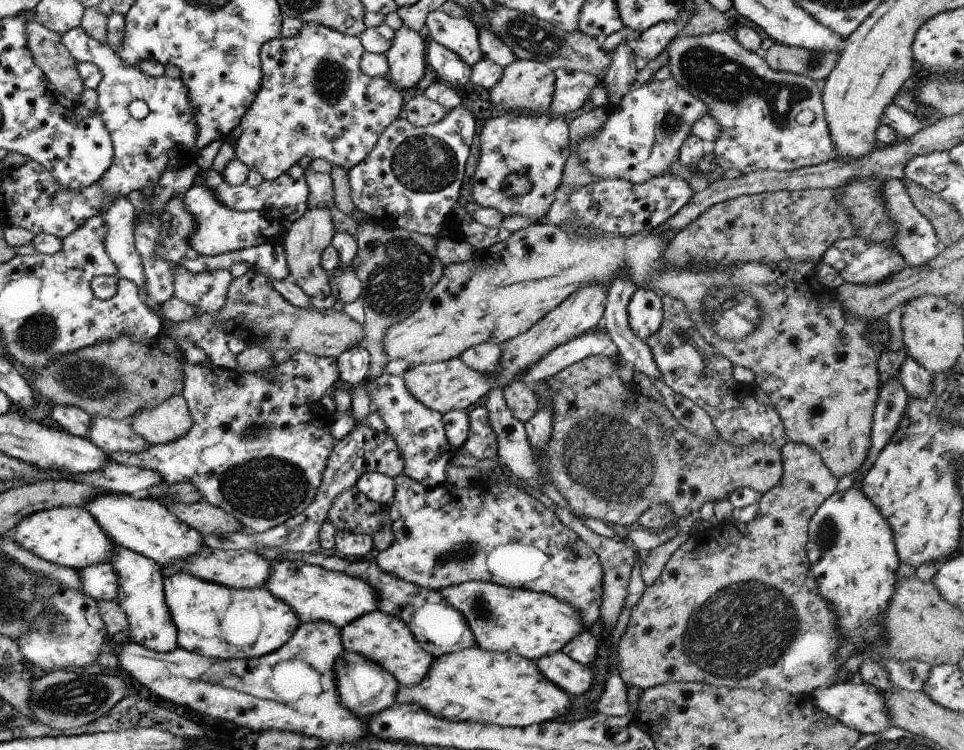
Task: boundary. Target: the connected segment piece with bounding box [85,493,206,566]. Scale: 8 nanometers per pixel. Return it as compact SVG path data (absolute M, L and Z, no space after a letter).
M119 493L98 494L86 504L85 510L96 518L98 525L113 543L142 554L160 566L170 566L174 562L186 560L206 548L204 535L190 528L186 522L179 521L158 499L148 497L138 500L128 494Z

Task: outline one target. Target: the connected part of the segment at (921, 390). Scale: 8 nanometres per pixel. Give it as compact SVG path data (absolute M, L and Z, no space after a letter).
M909 355L902 362L898 378L910 398L926 398L932 387L932 375Z

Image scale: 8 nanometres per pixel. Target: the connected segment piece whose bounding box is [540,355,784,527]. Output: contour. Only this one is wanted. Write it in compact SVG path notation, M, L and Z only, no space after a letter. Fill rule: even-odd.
M592 355L572 364L572 366L568 366L568 368L564 368L564 370L547 380L548 386L550 386L550 396L552 396L552 404L550 406L554 410L554 422L552 422L550 439L546 442L546 448L540 455L547 459L547 470L549 473L547 480L554 484L556 490L567 501L568 507L574 514L584 516L587 519L601 520L610 527L617 524L618 526L628 527L637 522L638 518L646 510L658 504L664 504L674 512L678 523L685 524L698 515L698 512L706 502L715 503L716 501L728 499L734 491L745 487L752 488L752 490L756 490L759 494L764 495L778 485L782 478L784 466L782 448L776 448L776 446L770 446L770 444L764 444L764 442L754 442L753 444L748 444L748 446L734 446L734 444L726 442L721 437L718 440L714 440L714 442L704 442L702 438L694 436L694 434L690 433L690 430L686 430L684 426L681 426L666 406L623 384L618 370L617 360L602 355Z

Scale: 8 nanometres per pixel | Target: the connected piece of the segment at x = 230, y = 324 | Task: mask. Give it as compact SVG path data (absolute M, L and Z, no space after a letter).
M249 269L244 276L233 278L228 286L224 307L218 312L218 322L224 333L247 340L250 346L256 345L273 353L284 349L288 353L308 352L318 357L337 359L350 348L363 345L364 330L360 323L340 310L316 310L298 308L284 299L272 286L267 276Z

